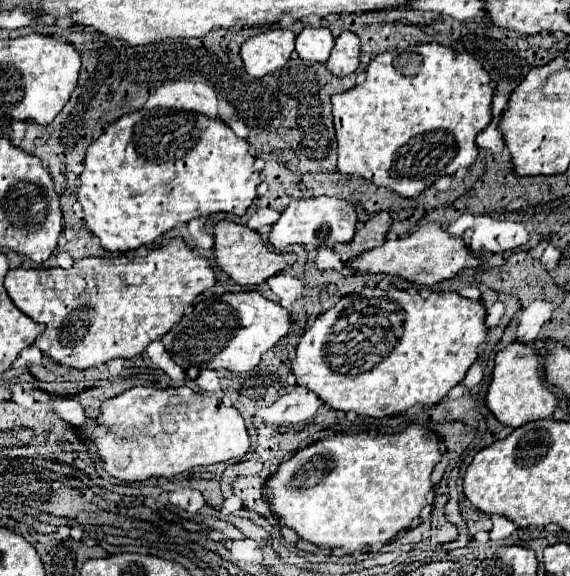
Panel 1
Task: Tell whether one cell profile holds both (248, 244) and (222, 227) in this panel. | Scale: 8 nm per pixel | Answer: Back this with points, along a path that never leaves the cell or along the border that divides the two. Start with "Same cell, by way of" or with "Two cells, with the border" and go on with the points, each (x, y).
Same cell, by way of (247, 233)

